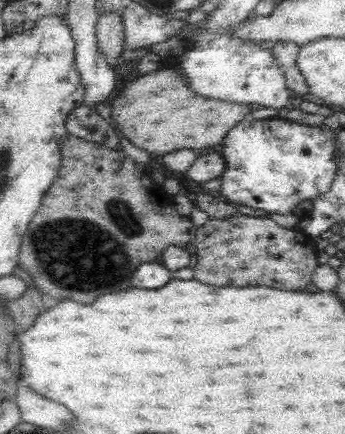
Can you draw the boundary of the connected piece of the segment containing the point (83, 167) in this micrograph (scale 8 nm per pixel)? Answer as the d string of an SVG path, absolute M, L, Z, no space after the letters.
M66 134L60 138L58 147L61 153L61 162L56 172L56 178L53 180L49 190L41 195L40 205L37 207L36 213L31 217L28 229L20 242L20 252L18 256L18 265L31 276L34 286L42 293L55 298L58 301L62 298L77 300L77 302L93 302L99 294L107 294L107 292L117 292L117 290L127 290L131 288L131 276L133 272L143 263L153 262L161 255L169 246L185 247L195 240L198 226L193 224L190 217L179 215L172 207L170 197L165 194L147 194L147 174L143 168L135 166L129 158L123 156L122 150L113 150L112 147L101 146L95 142L87 142L81 138L77 138Z

